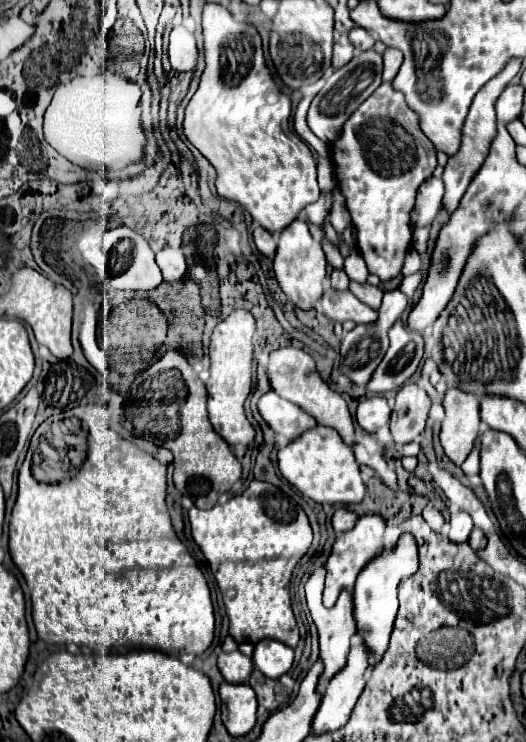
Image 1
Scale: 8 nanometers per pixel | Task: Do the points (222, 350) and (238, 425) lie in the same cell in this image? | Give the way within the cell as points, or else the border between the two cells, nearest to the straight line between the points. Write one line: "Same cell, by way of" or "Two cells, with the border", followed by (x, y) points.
Same cell, by way of (238, 388)

